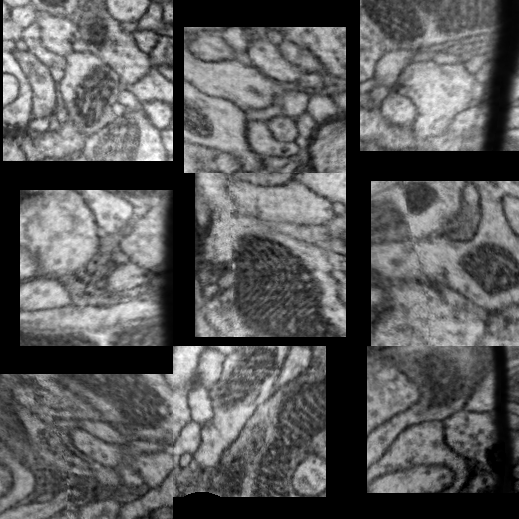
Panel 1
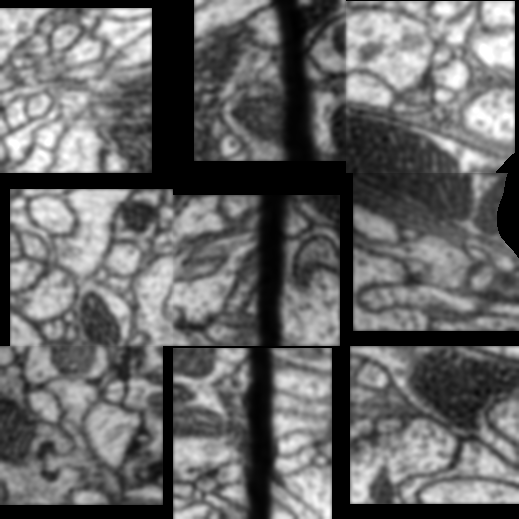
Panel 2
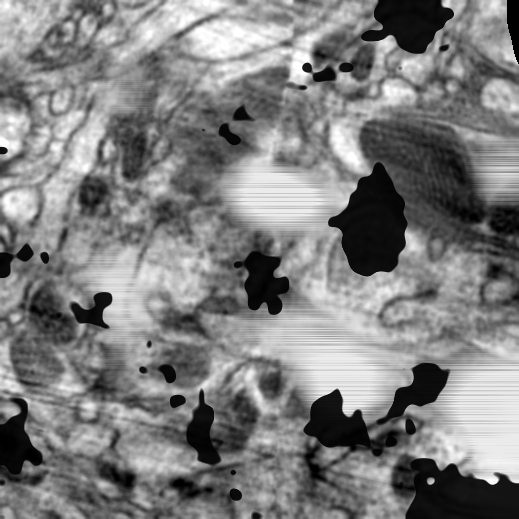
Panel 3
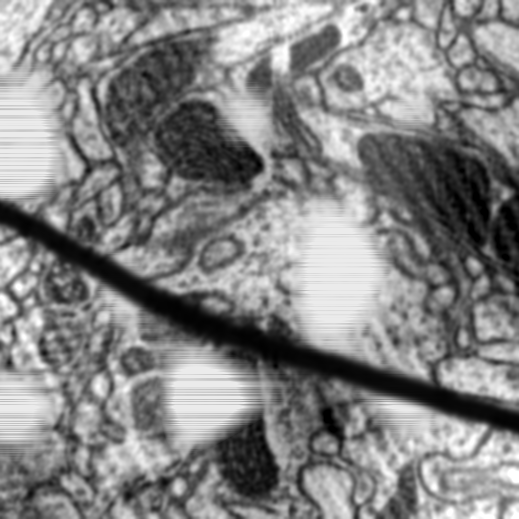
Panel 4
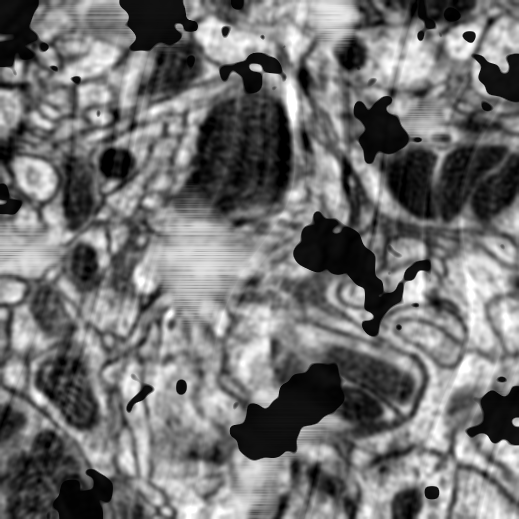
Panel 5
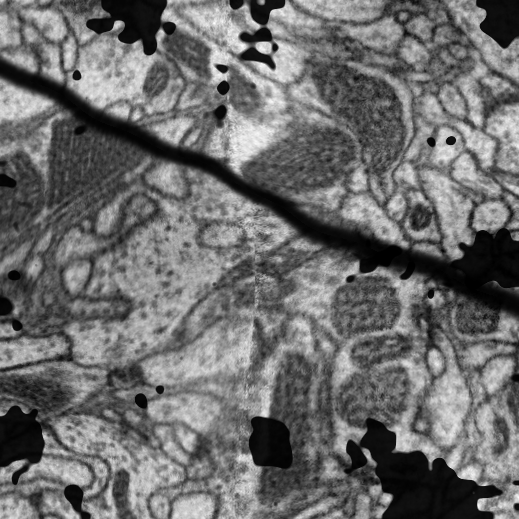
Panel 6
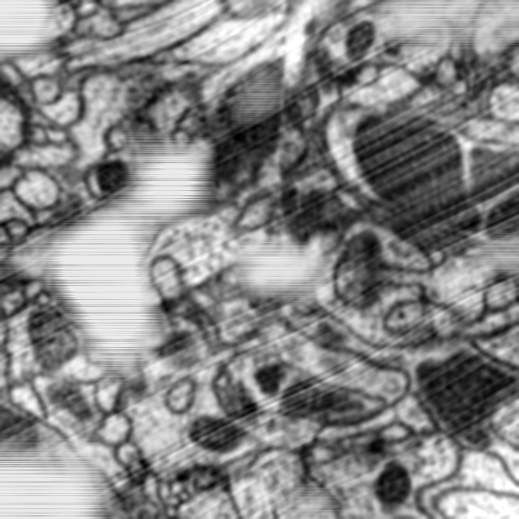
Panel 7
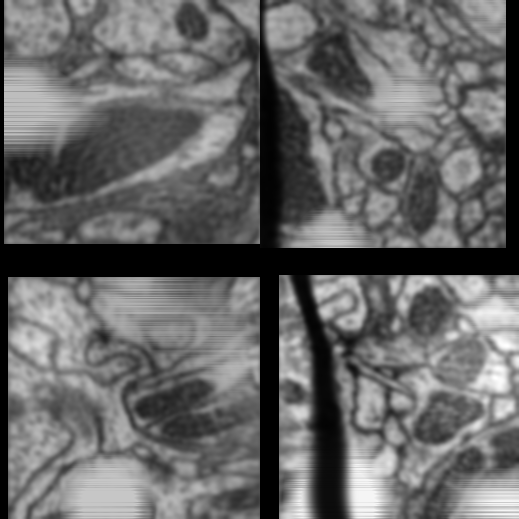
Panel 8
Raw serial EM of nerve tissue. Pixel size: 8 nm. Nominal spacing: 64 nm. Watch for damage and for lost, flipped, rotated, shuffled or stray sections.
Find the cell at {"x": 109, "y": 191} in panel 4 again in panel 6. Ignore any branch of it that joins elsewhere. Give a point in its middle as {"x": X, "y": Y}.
{"x": 380, "y": 109}

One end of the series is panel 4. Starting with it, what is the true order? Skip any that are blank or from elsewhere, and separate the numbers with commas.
4, 6, 2, 3, 7, 1, 8, 5

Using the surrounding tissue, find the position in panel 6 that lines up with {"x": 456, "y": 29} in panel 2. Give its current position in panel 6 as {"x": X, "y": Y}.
{"x": 46, "y": 59}

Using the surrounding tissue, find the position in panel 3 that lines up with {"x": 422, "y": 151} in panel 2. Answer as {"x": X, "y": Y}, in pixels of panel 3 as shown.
{"x": 450, "y": 141}

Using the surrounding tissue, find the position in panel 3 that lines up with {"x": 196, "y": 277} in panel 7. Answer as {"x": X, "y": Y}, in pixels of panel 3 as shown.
{"x": 194, "y": 298}

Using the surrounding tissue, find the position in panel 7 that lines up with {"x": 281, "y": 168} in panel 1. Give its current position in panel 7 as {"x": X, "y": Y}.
{"x": 56, "y": 134}

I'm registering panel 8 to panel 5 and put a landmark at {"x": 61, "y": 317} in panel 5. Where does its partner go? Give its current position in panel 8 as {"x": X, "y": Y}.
{"x": 452, "y": 360}

